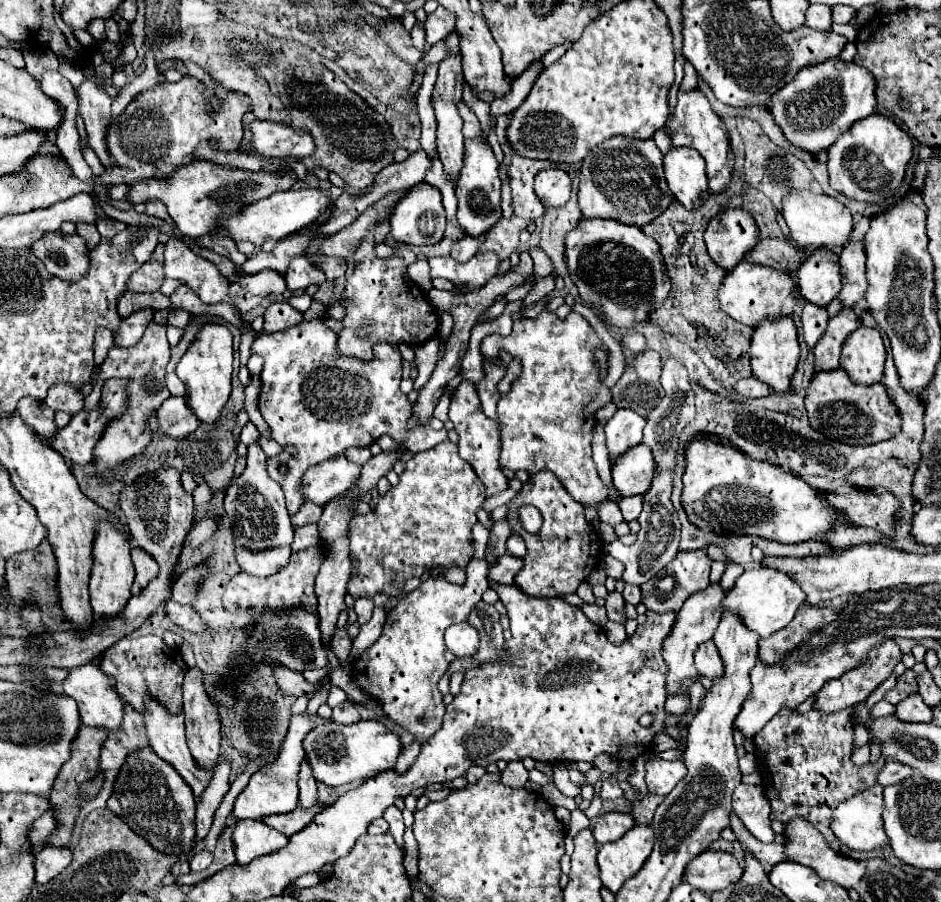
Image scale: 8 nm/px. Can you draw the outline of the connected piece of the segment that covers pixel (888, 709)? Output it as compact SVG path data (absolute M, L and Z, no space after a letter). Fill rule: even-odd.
M881 700L877 702L873 708L871 708L871 718L879 718L879 716L887 716L887 714L893 714L895 706L889 704L887 700Z

